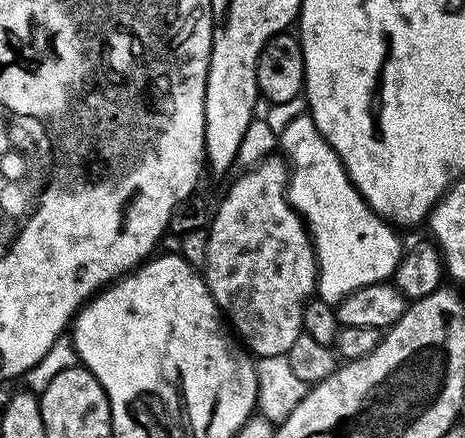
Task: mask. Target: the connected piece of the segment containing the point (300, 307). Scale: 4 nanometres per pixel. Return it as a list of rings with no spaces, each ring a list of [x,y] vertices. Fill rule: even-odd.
[[[283,156],[262,158],[229,187],[220,206],[217,209],[215,206],[207,228],[208,250],[202,276],[221,314],[226,315],[249,354],[257,358],[287,355],[295,340],[304,333],[304,306],[317,292],[316,249],[304,218],[289,201],[289,176],[290,166]]]

